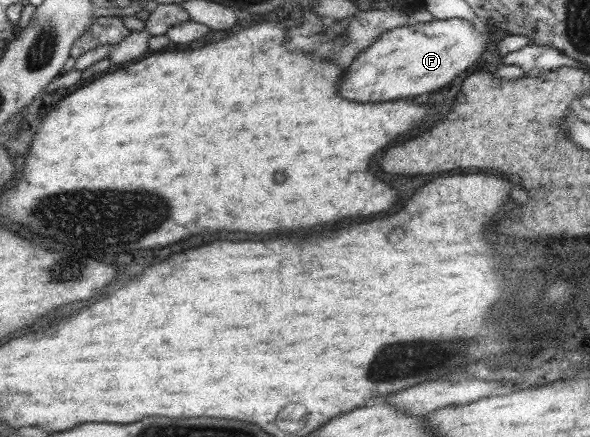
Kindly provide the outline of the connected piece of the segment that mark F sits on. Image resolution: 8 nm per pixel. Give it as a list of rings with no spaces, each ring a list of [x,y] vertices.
[[[459,18],[432,20],[428,23],[410,22],[383,32],[359,52],[338,79],[338,96],[354,102],[388,102],[404,96],[448,86],[460,72],[476,62],[489,41],[496,40],[497,30],[476,31],[472,24]]]

